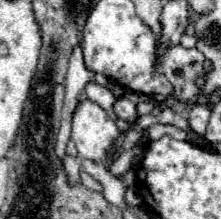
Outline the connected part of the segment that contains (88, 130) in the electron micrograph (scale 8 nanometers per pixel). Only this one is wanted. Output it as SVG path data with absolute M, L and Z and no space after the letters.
M82 99L78 101L72 117L72 141L76 143L78 155L82 159L92 159L92 161L108 161L108 149L112 149L112 141L120 135L120 129L116 127L116 121L94 101Z

